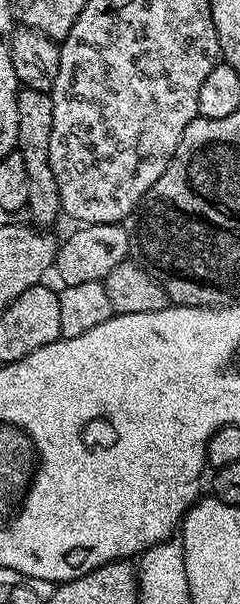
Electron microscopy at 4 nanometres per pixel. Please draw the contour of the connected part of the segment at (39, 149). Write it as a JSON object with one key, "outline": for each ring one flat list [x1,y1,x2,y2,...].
{"outline":[[22,89,18,92,18,146,28,172,29,222,39,229,50,229,62,215,60,189,56,189,56,177,52,177,52,165,48,161,48,141,52,141,52,97,48,91]]}

